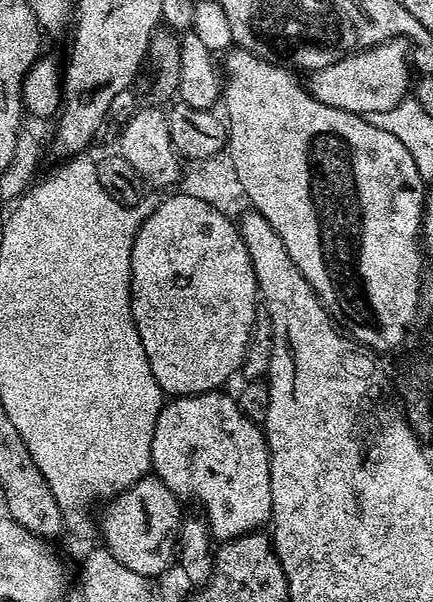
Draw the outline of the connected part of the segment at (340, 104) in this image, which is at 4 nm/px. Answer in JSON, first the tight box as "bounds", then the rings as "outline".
{"bounds":[309,39,413,115],"outline":[[[392,39],[380,45],[375,45],[372,49],[361,49],[351,53],[324,69],[314,70],[310,74],[311,85],[309,81],[309,91],[321,103],[325,103],[329,107],[337,107],[341,111],[349,111],[360,115],[366,115],[373,111],[389,111],[400,105],[408,96],[413,85],[411,73],[413,74],[413,69],[409,64],[408,42],[403,39]]]}

